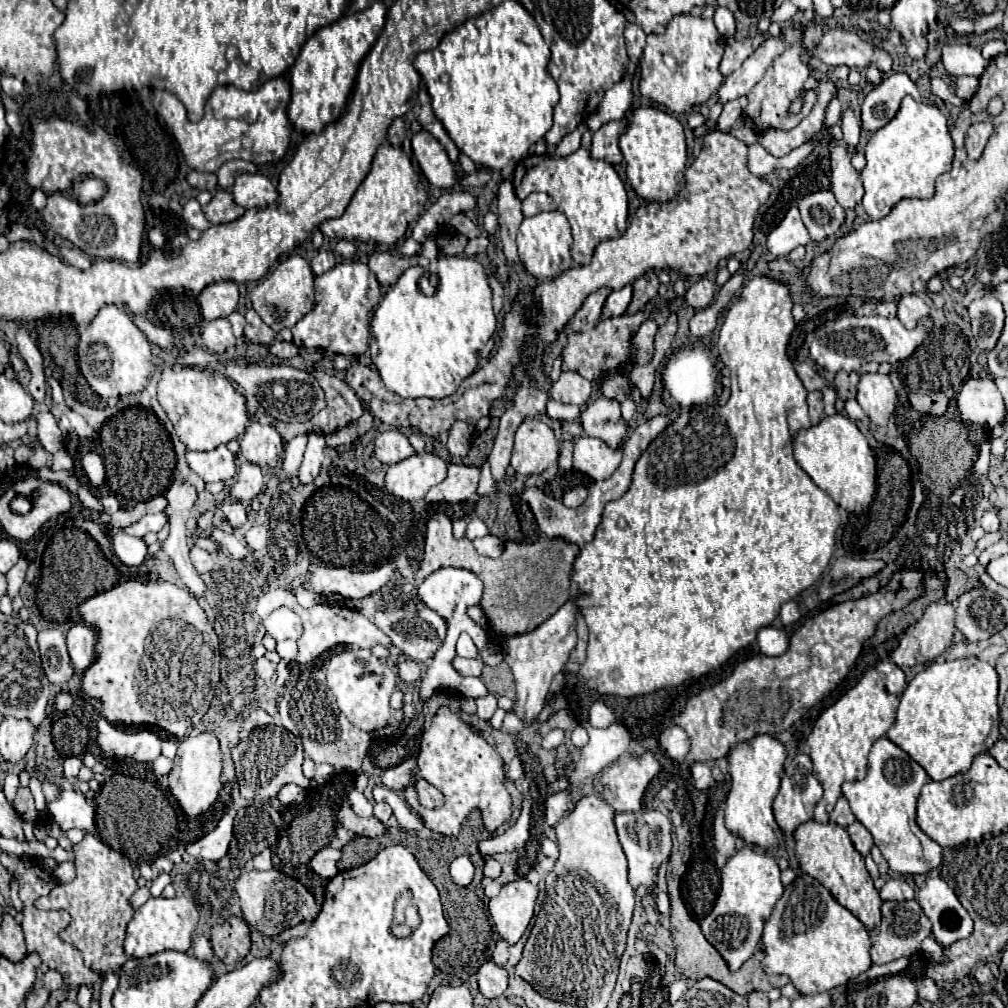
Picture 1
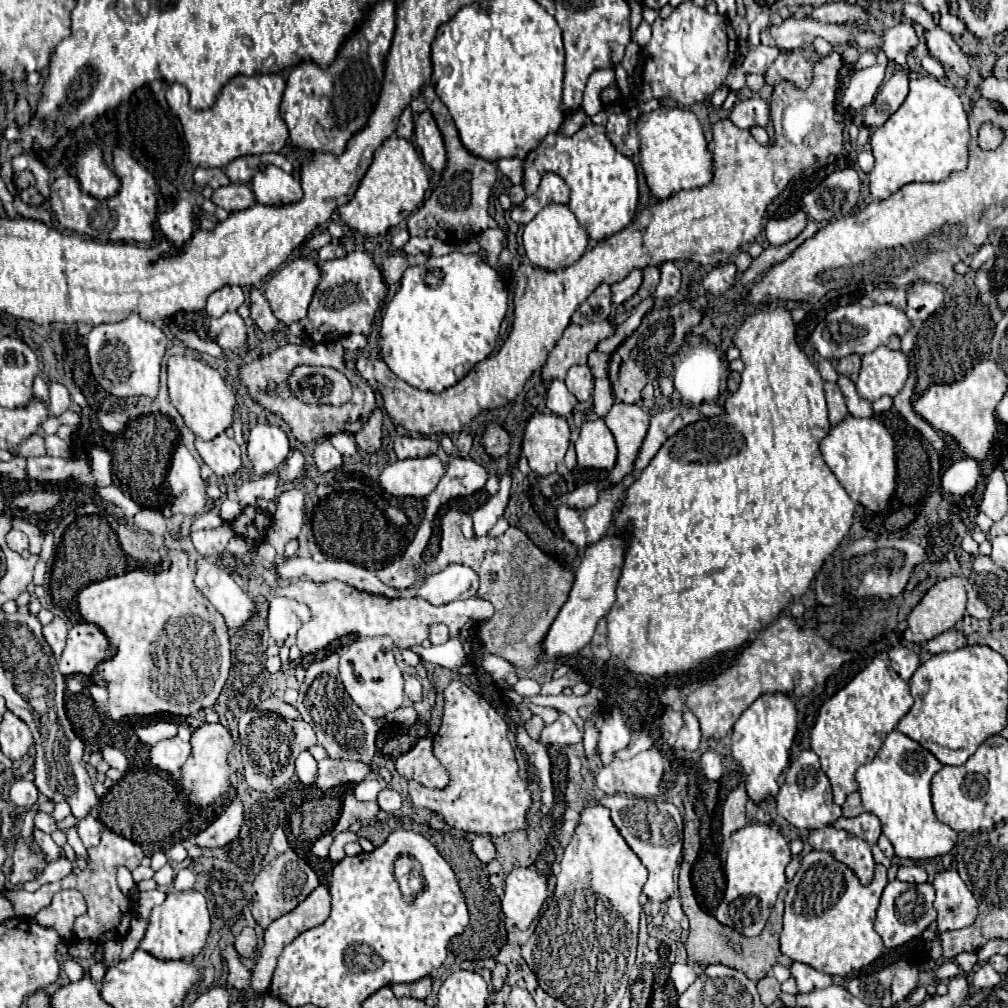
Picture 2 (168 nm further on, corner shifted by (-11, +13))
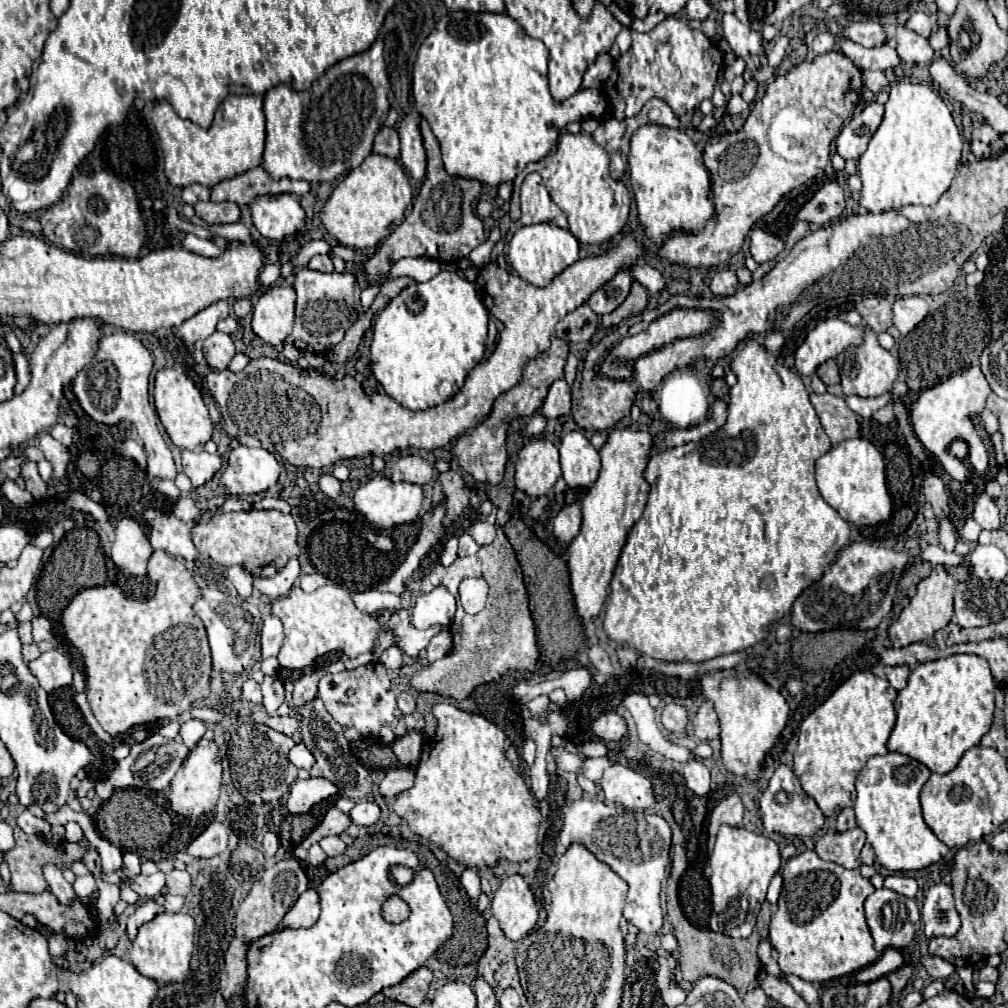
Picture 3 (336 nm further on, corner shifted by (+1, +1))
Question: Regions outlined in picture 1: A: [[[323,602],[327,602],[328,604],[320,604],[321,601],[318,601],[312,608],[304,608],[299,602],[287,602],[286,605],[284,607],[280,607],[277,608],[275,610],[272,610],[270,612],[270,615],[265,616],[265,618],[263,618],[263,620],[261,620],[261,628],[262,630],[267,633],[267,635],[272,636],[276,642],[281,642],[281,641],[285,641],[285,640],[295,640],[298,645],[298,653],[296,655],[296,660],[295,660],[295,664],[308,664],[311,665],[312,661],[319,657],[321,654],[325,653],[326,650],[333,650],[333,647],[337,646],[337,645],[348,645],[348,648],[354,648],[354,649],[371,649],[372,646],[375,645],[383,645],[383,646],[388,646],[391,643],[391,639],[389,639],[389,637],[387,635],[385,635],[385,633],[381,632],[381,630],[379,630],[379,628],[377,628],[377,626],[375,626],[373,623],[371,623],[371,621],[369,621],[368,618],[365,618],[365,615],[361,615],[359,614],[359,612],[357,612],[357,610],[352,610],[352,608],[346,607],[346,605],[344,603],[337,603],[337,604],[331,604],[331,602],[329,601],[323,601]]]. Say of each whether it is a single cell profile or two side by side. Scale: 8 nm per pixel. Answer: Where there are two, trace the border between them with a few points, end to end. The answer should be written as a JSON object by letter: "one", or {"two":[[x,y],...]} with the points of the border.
{"A":{"two":[[285,606],[288,606],[297,615],[301,623],[301,632],[296,640]]}}

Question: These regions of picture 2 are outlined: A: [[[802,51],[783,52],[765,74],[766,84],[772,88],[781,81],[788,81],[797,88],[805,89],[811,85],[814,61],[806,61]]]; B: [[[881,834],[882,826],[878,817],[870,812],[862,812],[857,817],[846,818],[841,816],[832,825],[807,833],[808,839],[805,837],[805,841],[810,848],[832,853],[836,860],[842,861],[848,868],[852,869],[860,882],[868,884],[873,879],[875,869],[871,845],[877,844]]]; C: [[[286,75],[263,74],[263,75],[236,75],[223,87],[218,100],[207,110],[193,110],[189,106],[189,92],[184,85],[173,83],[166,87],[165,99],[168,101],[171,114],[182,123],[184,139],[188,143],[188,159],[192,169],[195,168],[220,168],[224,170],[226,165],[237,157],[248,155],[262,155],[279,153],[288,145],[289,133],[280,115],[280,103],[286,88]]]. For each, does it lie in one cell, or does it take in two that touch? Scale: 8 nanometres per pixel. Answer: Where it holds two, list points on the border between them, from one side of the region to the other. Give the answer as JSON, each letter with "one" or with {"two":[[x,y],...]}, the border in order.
{"A":"one","B":{"two":[[831,825],[847,830],[870,845]]},"C":"one"}

